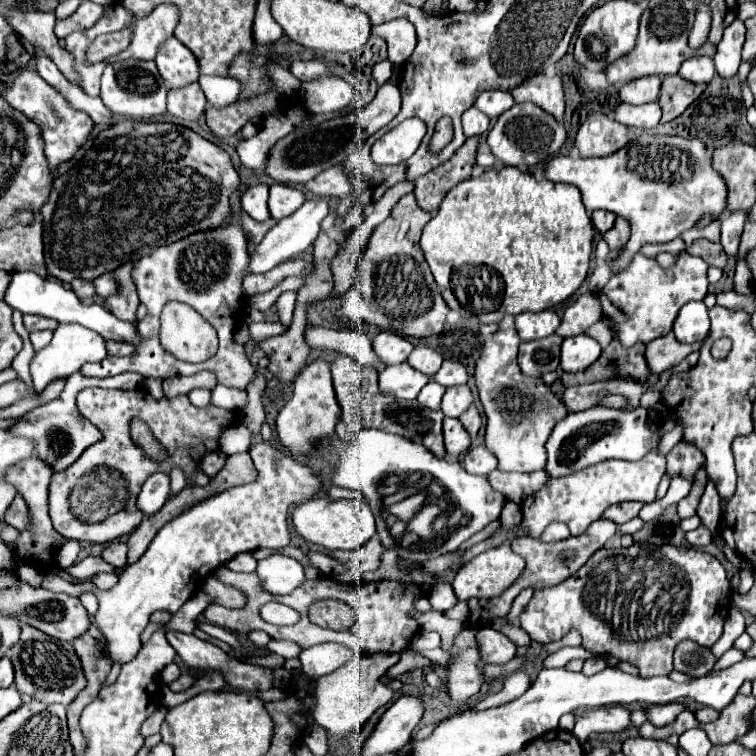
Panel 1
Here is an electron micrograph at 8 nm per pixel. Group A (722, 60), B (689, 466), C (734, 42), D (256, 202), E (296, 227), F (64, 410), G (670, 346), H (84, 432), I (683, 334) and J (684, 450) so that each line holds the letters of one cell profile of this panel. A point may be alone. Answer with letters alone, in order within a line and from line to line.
A C
B J
D
E
F H
G
I

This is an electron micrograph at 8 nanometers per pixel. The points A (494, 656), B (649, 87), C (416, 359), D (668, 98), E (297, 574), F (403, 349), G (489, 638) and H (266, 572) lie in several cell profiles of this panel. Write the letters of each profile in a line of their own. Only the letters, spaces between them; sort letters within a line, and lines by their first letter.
A G
B
C
D
E H
F

